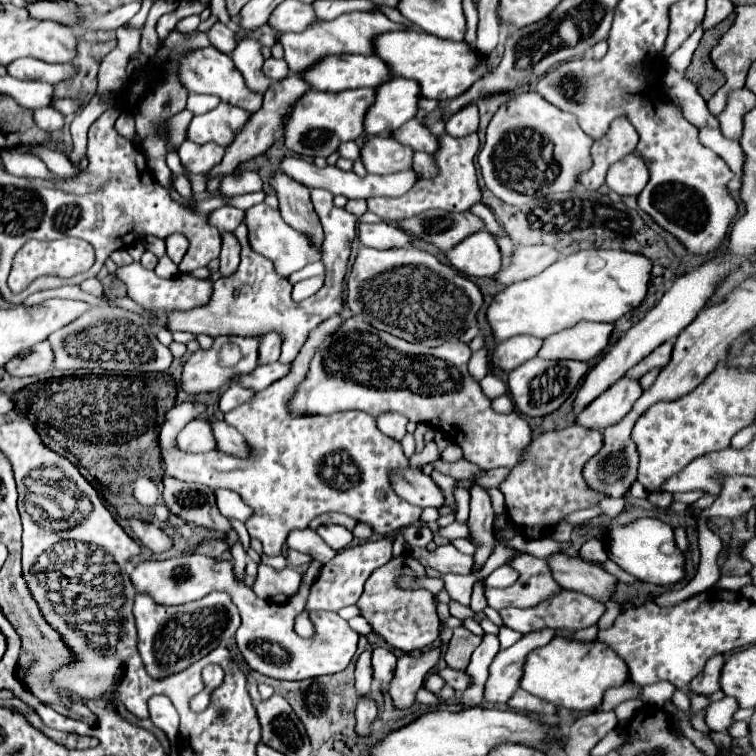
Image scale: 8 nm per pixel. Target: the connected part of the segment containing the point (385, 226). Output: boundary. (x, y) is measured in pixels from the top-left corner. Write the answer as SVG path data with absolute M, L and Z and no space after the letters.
M359 223L357 239L373 249L389 249L389 247L411 247L411 235L399 229L395 223Z

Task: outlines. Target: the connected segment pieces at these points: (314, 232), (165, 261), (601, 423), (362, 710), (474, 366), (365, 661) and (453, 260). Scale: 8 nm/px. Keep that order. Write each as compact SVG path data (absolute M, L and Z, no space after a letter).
M277 173L271 185L279 197L279 209L285 223L297 227L297 231L303 231L311 245L323 251L323 227L313 209L309 189L283 173Z
M164 255L159 259L154 271L159 277L171 278L178 274L178 266Z
M623 377L577 415L577 425L587 429L611 427L631 411L641 393L643 387L637 379Z
M359 697L357 709L355 709L355 717L357 717L357 733L359 735L367 735L369 733L369 725L377 715L377 703L371 697Z
M479 349L471 355L469 359L469 371L471 371L471 377L475 381L481 381L487 373L489 373L489 359L487 359L487 349Z
M363 651L357 659L357 669L355 669L355 687L357 687L359 695L369 695L371 679L373 679L371 651Z
M477 231L457 243L447 253L447 261L469 277L493 277L501 269L499 247L487 231Z

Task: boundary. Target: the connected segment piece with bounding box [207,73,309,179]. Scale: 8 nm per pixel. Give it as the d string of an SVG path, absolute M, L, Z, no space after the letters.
M293 73L287 75L287 77L281 79L281 81L271 83L271 87L267 89L267 95L263 97L263 107L261 107L257 113L253 113L253 115L249 117L249 121L241 127L241 131L239 131L239 133L235 135L235 139L231 141L231 145L227 145L223 161L221 161L219 165L215 165L207 175L209 175L211 179L217 177L217 175L229 175L229 173L233 173L233 169L235 169L239 163L243 163L243 161L247 161L247 159L253 159L253 157L257 157L257 155L263 155L263 153L273 145L273 141L275 141L275 139L273 139L273 131L283 127L283 117L291 111L293 101L299 99L307 89L309 89L309 85L307 85L299 75L293 75Z

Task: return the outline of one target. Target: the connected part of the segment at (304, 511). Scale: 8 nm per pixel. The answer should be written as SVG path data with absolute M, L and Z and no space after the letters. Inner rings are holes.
M333 315L323 321L315 331L311 331L307 343L291 363L291 371L283 379L263 391L257 391L253 401L247 401L225 415L225 421L245 435L245 443L249 445L247 457L227 455L217 449L193 455L175 447L175 435L191 419L203 413L203 405L181 403L173 407L165 415L165 423L159 433L165 475L179 481L203 483L211 489L231 489L239 493L243 503L253 509L245 527L251 537L257 537L263 543L263 553L267 555L279 555L291 529L305 529L313 517L327 511L345 513L357 523L369 525L373 533L379 535L391 535L405 525L417 523L421 513L419 507L399 499L389 485L387 473L393 467L409 465L409 459L405 457L399 441L377 429L373 415L367 415L365 411L341 411L333 415L287 417L285 403L293 393L293 387L305 377L313 351L327 335L337 331L343 321L343 315ZM329 455L339 457L335 459L339 465L331 465L331 483L323 473L323 465Z

